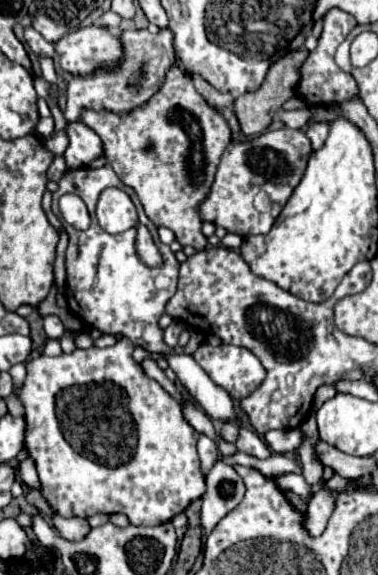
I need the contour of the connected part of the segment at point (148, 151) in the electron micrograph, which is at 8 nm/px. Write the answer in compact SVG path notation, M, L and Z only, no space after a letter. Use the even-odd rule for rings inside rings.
M173 65L163 87L145 105L125 115L115 115L111 111L85 111L83 121L103 139L107 163L113 167L119 179L137 193L147 217L157 227L171 229L181 247L191 245L195 251L203 251L207 247L207 237L201 233L203 221L199 217L199 205L209 195L223 149L231 143L231 129L225 117L197 93L191 77Z

